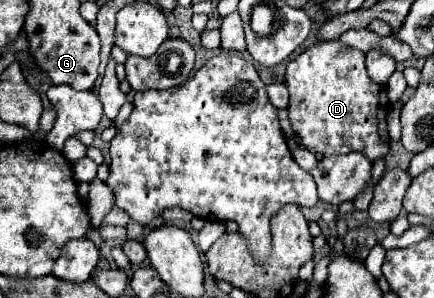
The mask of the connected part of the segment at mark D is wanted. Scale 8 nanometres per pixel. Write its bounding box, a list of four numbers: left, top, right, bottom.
[286,42,388,162]

